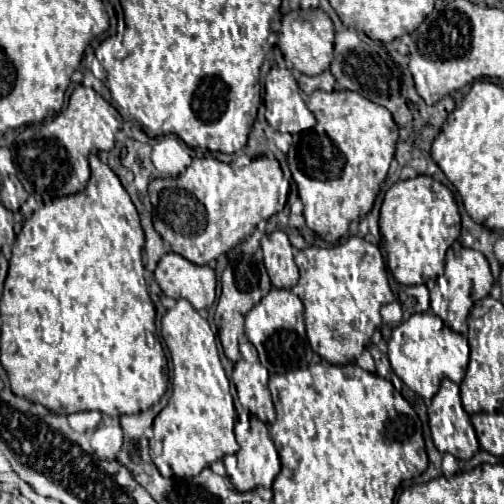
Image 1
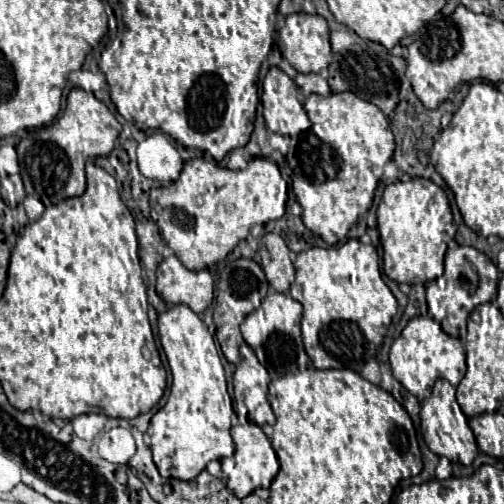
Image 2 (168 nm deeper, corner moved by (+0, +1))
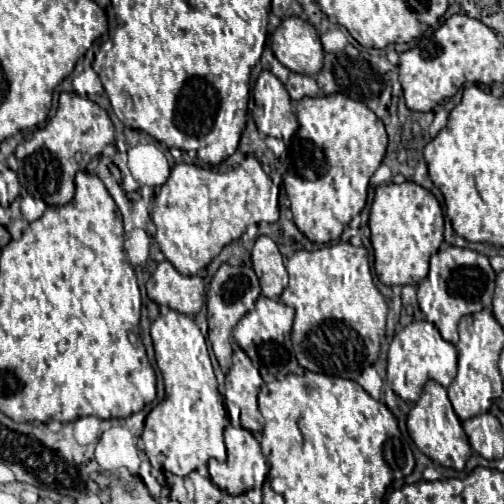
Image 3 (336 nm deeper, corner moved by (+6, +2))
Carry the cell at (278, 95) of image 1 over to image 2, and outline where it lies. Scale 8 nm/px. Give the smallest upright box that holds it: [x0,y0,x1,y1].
[262,67,310,137]

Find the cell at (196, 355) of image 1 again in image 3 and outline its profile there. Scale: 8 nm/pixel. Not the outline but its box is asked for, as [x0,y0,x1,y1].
[142,310,226,476]

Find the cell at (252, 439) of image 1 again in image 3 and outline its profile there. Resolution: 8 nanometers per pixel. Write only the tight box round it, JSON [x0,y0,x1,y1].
[207,426,268,496]

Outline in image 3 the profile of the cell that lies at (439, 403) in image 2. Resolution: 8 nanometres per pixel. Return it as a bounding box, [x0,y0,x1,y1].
[408,380,472,470]

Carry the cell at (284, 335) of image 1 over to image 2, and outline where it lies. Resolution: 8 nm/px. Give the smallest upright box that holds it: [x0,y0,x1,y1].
[240,291,304,379]

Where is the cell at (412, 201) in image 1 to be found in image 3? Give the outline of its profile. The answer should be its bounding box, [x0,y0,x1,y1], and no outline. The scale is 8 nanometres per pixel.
[370,182,444,286]

